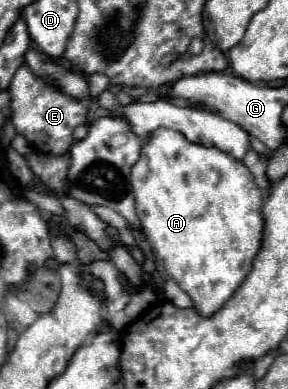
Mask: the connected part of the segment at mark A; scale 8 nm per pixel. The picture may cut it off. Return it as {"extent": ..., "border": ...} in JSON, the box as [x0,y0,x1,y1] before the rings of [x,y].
{"extent":[132,129,264,315],"border":[[[156,129],[150,141],[142,143],[140,159],[132,165],[132,189],[136,199],[136,215],[142,231],[162,261],[164,271],[190,295],[194,309],[202,315],[218,311],[234,289],[250,273],[250,261],[262,245],[262,201],[264,191],[256,185],[246,165],[214,147],[194,145],[174,129]]]}

